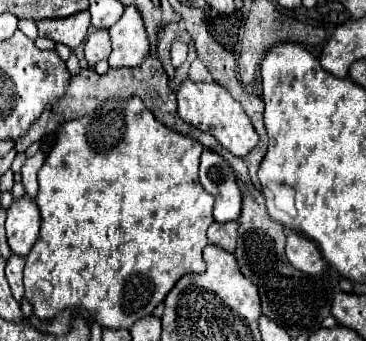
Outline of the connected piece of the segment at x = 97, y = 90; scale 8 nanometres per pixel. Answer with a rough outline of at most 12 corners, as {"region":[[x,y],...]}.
{"region":[[158,58],[138,70],[84,68],[16,142],[16,152],[86,116],[108,100],[138,96],[170,130],[194,128],[176,110],[176,94]]}

